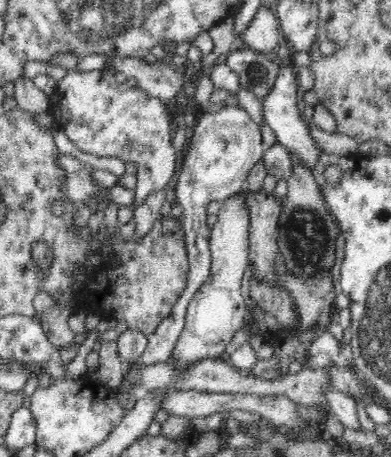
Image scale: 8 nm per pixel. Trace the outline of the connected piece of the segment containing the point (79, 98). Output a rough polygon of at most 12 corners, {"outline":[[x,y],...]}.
{"outline":[[113,71],[50,97],[83,152],[137,165],[133,206],[175,174],[172,110]]}

